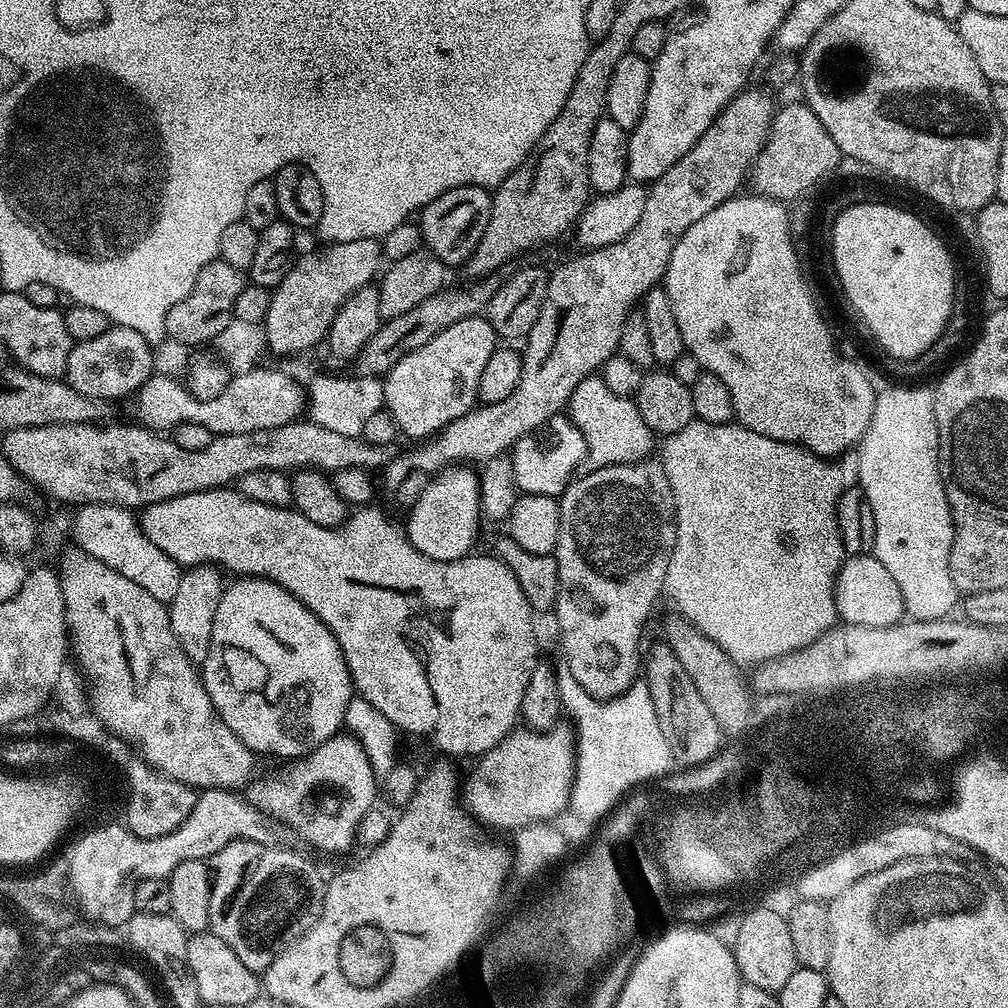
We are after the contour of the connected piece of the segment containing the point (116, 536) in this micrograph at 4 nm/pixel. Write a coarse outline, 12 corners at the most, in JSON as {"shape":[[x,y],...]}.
{"shape":[[84,503],[70,524],[79,551],[171,602],[181,565],[129,509]]}

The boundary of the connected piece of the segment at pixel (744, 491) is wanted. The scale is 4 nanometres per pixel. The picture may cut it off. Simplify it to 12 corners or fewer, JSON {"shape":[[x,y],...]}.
{"shape":[[689,426],[665,589],[741,666],[838,620],[832,459]]}

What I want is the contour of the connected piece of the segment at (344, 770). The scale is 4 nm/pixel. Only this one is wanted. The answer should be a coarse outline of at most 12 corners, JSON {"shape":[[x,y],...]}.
{"shape":[[337,734],[251,785],[320,852],[350,851],[377,803],[366,750]]}

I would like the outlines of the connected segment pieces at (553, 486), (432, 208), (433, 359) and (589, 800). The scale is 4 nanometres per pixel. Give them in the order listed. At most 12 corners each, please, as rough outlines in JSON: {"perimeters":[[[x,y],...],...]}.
{"perimeters":[[[564,414],[510,449],[519,491],[559,497],[587,452]],[[458,186],[419,213],[424,248],[467,264],[486,230],[489,189]],[[478,315],[446,326],[382,380],[384,408],[431,438],[477,403],[497,347]],[[555,665],[573,720],[571,811],[603,821],[673,771],[647,683],[597,700]]]}

